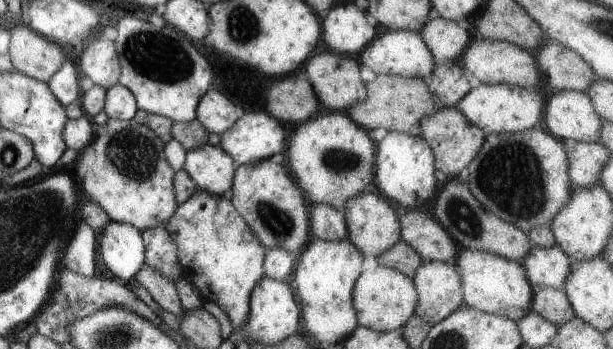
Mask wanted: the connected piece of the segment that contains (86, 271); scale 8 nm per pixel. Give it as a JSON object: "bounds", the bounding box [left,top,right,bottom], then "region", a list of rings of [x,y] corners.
{"bounds":[61,220,97,278],"region":[[[79,220],[71,232],[71,242],[65,248],[61,262],[63,268],[91,278],[97,274],[97,233]]]}

